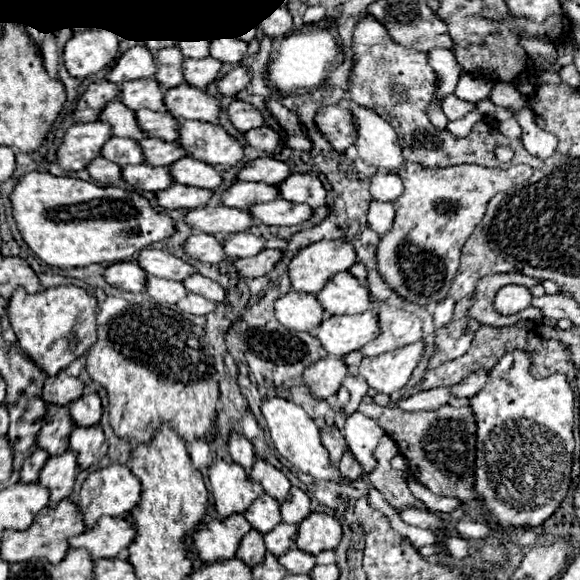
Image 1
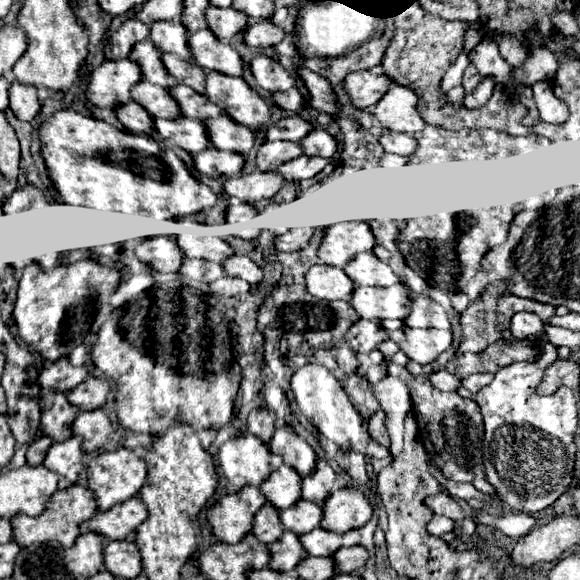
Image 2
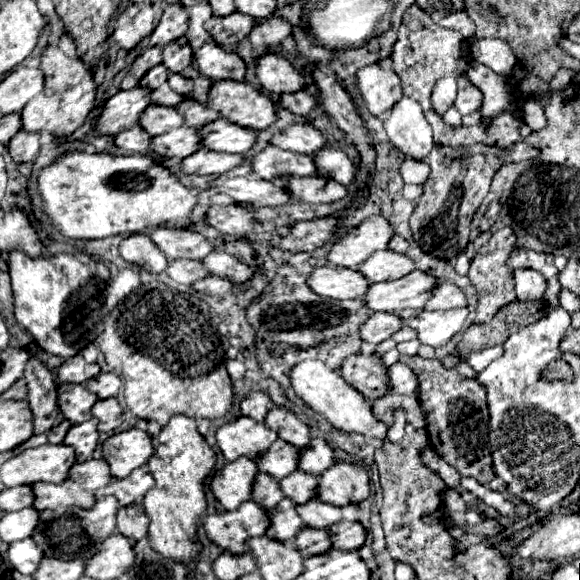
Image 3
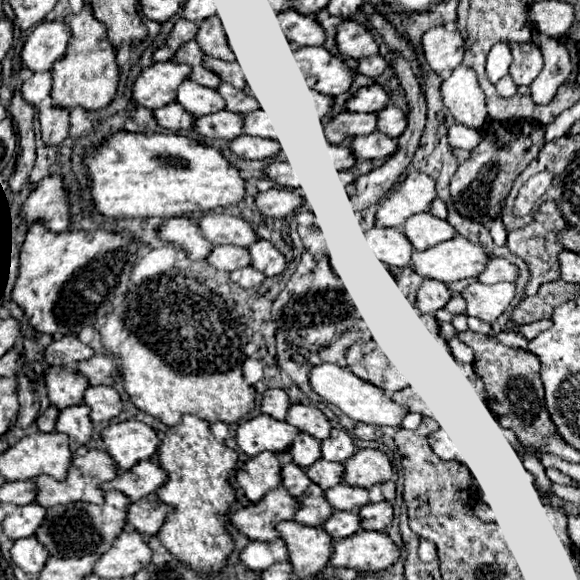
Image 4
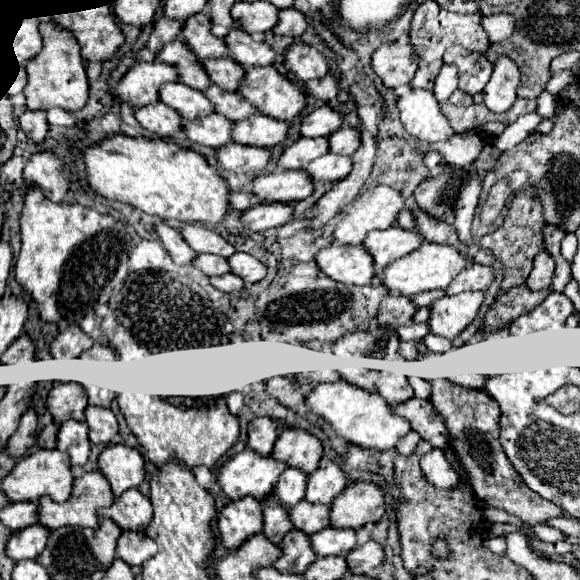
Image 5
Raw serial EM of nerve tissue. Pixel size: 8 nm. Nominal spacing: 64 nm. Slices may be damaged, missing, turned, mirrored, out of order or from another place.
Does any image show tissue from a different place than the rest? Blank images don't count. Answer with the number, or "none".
none

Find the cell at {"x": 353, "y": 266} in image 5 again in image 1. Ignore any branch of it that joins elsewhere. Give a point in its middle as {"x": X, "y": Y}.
{"x": 294, "y": 311}

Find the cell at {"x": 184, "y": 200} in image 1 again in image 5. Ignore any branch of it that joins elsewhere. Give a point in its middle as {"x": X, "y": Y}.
{"x": 233, "y": 157}

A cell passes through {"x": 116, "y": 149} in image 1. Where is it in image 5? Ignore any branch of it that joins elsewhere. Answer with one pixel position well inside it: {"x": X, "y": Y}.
{"x": 190, "y": 103}

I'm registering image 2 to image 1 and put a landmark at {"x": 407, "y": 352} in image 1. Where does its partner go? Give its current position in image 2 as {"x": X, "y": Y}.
{"x": 430, "y": 331}

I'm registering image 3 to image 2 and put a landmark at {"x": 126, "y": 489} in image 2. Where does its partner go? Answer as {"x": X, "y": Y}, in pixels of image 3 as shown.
{"x": 133, "y": 461}

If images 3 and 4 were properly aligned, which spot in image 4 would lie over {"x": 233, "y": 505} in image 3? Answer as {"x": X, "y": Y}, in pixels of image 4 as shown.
{"x": 255, "y": 496}

